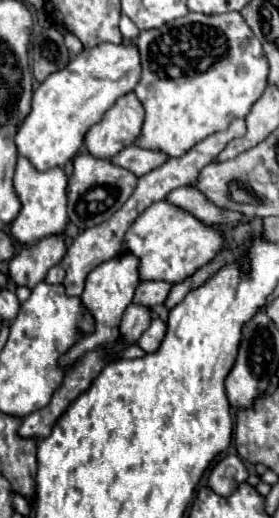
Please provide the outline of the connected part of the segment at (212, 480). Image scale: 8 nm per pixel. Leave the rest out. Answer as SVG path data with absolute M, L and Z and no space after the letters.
M228 454L210 472L208 486L220 496L230 496L230 492L234 492L234 488L246 482L246 478L248 478L248 470L244 462L240 460L240 456Z

